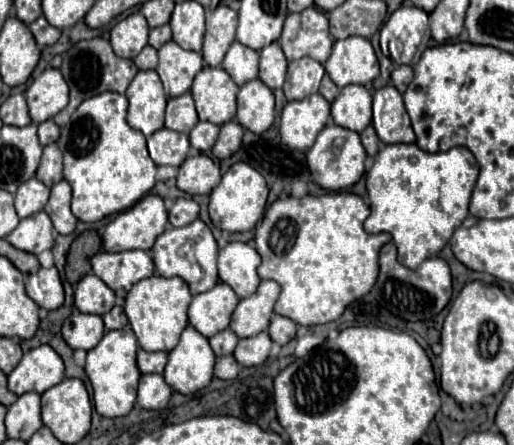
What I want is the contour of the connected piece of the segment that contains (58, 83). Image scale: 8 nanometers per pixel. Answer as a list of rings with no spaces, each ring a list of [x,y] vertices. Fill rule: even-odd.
[[[48,67],[40,77],[36,77],[26,89],[26,103],[34,123],[42,123],[54,117],[68,105],[68,83],[58,69]]]

